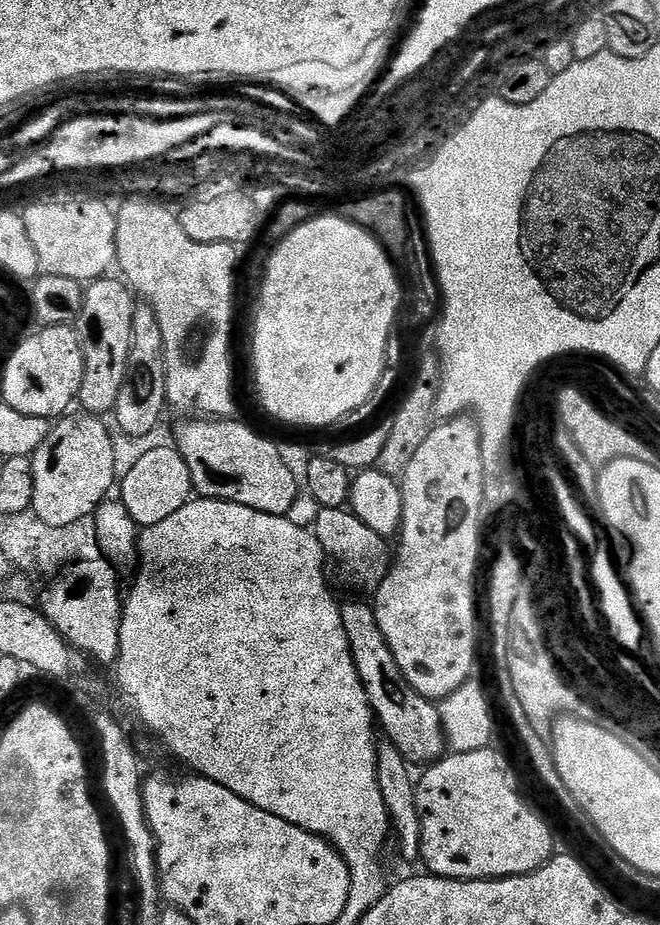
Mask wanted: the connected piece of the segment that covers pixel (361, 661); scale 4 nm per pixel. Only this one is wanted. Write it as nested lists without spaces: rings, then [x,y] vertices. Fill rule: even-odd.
[[[352,600],[349,604],[346,604],[346,602],[340,604],[340,613],[346,630],[346,638],[352,643],[352,657],[356,663],[356,669],[362,678],[368,701],[383,735],[390,742],[394,742],[394,746],[413,765],[428,766],[441,759],[446,752],[446,739],[439,707],[433,701],[426,699],[423,692],[414,690],[408,685],[408,680],[402,674],[398,662],[378,626],[375,607],[371,603],[359,604],[358,601]]]

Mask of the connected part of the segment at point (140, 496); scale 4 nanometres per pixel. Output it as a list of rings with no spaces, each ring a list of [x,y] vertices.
[[[175,446],[152,450],[150,454],[143,455],[130,474],[119,481],[118,492],[119,488],[119,503],[126,506],[130,518],[134,518],[141,529],[158,526],[158,522],[182,510],[182,506],[186,506],[194,496],[191,472]]]

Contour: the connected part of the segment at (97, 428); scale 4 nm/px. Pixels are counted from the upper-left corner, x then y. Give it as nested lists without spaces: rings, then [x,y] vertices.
[[[79,414],[80,416],[65,415],[57,419],[49,427],[48,437],[35,445],[36,452],[31,453],[34,466],[34,502],[31,509],[38,518],[42,518],[47,525],[52,527],[69,527],[72,522],[86,519],[93,515],[101,504],[109,499],[108,491],[113,491],[117,483],[114,468],[114,446],[112,445],[113,433],[108,433],[105,421],[99,416]]]

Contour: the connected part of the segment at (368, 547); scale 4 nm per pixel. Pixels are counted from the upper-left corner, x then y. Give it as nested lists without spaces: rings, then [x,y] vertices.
[[[345,507],[321,508],[312,531],[318,537],[331,569],[333,566],[342,579],[356,586],[375,590],[388,576],[392,565],[392,552],[390,548],[388,550],[387,539],[376,534],[349,509]]]

